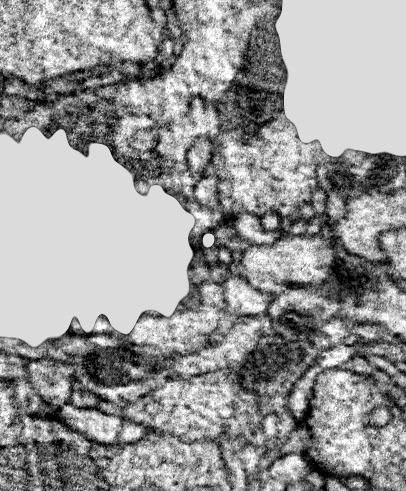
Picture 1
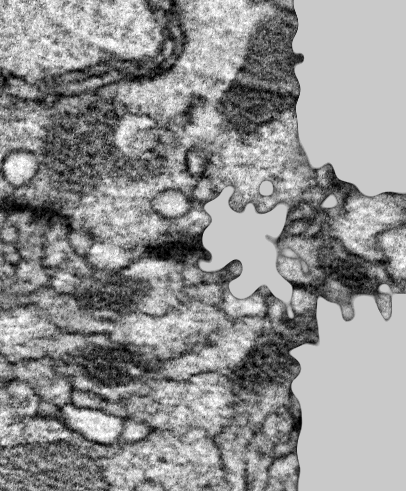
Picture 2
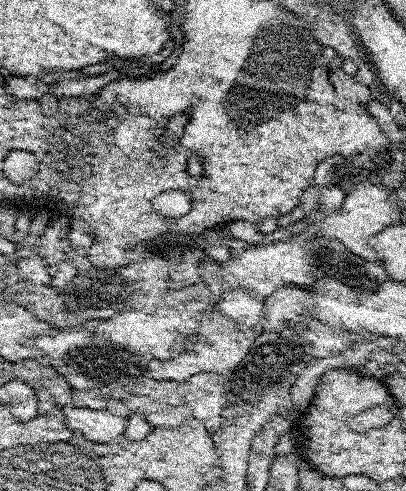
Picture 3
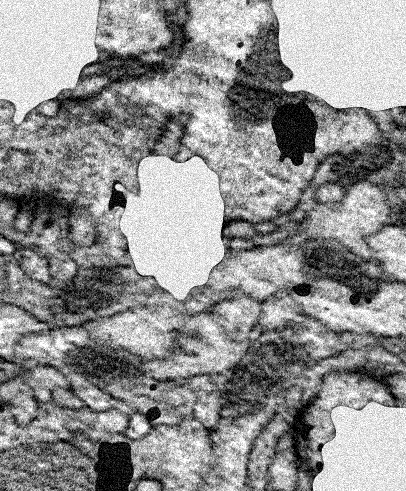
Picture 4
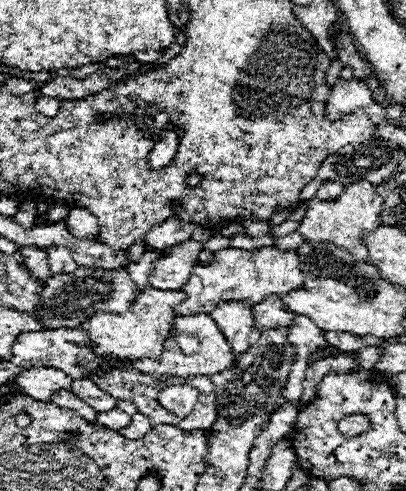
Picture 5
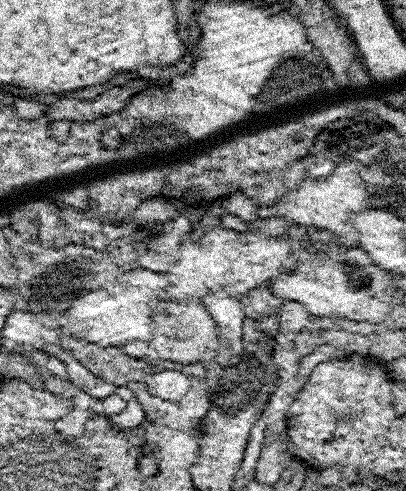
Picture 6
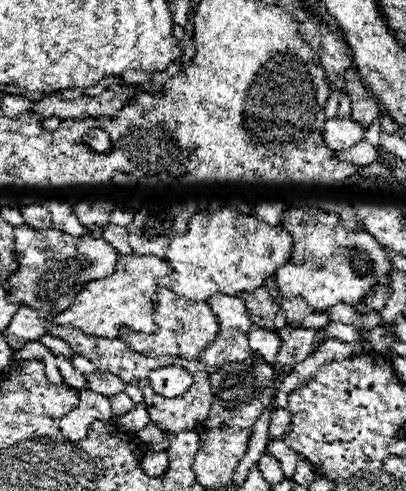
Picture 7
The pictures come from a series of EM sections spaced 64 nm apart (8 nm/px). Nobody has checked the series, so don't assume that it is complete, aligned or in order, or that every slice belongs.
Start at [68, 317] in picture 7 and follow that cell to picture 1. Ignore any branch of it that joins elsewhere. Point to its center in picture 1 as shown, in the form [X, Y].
[179, 333]

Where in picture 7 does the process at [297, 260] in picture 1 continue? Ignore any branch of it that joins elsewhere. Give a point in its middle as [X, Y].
[226, 254]

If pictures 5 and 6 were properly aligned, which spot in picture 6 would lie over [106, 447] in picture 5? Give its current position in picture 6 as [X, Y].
[101, 436]

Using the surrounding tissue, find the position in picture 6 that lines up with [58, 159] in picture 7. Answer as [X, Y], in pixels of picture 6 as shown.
[69, 159]

